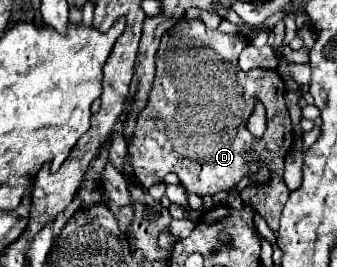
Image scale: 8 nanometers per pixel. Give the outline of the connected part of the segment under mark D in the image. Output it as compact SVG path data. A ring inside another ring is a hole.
M176 23L174 27L170 27L162 39L160 39L160 47L156 51L156 79L154 79L154 87L152 87L152 93L150 93L150 101L146 105L146 109L140 113L138 117L138 125L136 125L136 131L134 131L134 137L130 141L130 161L132 161L132 167L134 167L134 173L136 173L136 179L142 183L142 187L150 189L154 183L160 183L164 179L166 173L176 173L178 179L180 179L180 185L188 191L188 193L196 193L200 197L204 195L214 195L214 193L220 193L220 191L228 191L232 189L238 181L242 181L248 173L250 173L250 163L252 161L262 161L268 165L268 169L272 171L272 181L266 185L266 187L258 187L256 189L256 211L266 219L268 227L276 233L278 229L278 219L280 219L280 211L284 207L284 203L288 201L288 195L290 195L290 189L286 187L284 183L284 157L288 153L288 149L292 147L294 143L294 131L292 131L292 123L290 123L290 115L288 115L288 109L286 109L286 103L284 103L284 81L282 77L272 71L272 69L250 69L250 71L242 71L238 69L238 55L240 51L248 45L248 39L244 39L242 35L238 33L220 33L220 31L208 31L204 25L200 23ZM254 97L258 97L264 105L266 105L266 113L268 113L268 129L264 133L262 139L256 139L250 135L250 131L246 129L246 121L254 109Z

